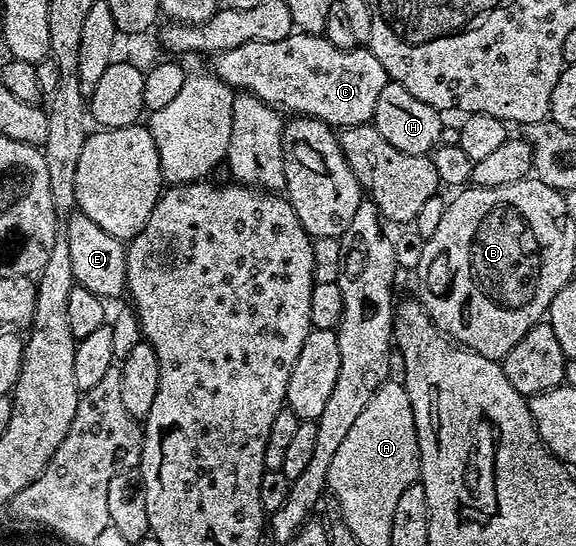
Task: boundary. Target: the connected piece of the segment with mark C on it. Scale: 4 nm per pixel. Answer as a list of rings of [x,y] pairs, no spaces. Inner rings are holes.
[[[294,32],[286,36],[286,40],[247,42],[238,48],[230,48],[221,54],[216,54],[211,62],[213,66],[211,69],[216,77],[232,87],[233,91],[257,94],[262,101],[275,106],[281,112],[289,110],[287,113],[292,116],[317,118],[333,128],[371,123],[374,108],[378,104],[378,96],[390,80],[386,68],[382,68],[382,64],[372,55],[371,50],[367,48],[343,50],[330,44],[328,38],[303,32]]]

